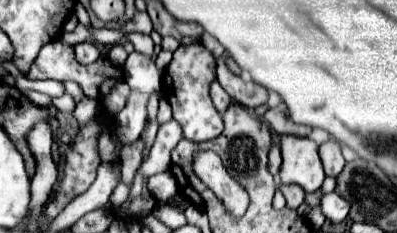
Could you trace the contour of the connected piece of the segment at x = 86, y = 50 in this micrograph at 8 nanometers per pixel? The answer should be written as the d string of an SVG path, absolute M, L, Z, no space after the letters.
M83 42L83 44L77 44L73 48L75 48L75 56L77 56L77 60L81 64L91 64L91 62L97 60L97 56L101 56L97 46L91 44L91 42Z

